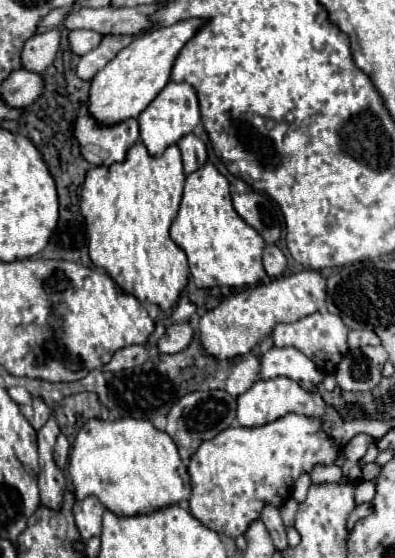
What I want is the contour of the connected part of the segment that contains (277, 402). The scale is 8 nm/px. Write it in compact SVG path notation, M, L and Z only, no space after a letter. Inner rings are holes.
M275 377L275 379L267 379L267 381L257 381L249 391L239 395L239 399L237 399L237 421L243 427L265 425L265 423L271 423L271 421L287 415L287 413L317 417L317 419L321 419L323 429L329 429L339 421L339 413L333 405L327 405L319 393L305 391L297 381L293 381L289 377Z

